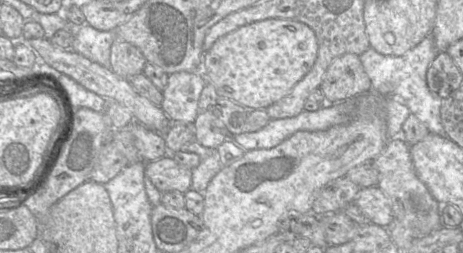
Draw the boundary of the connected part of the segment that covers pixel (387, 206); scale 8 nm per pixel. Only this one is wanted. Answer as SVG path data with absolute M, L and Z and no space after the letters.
M378 186L360 188L353 203L372 224L388 228L394 220L390 200Z

